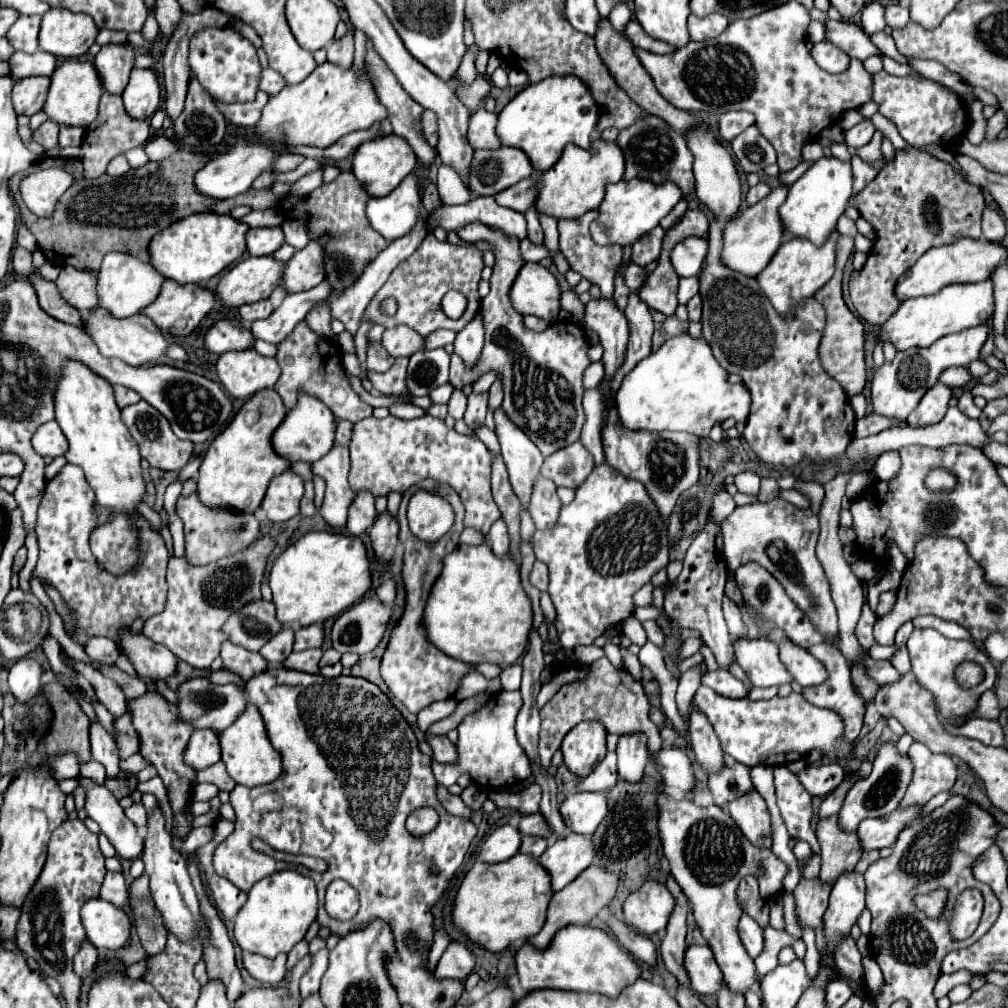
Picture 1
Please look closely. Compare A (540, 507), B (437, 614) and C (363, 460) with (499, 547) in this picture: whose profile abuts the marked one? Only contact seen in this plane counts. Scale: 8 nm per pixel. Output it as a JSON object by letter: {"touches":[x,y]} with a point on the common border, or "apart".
{"A":"apart","B":{"touches":[494,552]},"C":{"touches":[492,524]}}

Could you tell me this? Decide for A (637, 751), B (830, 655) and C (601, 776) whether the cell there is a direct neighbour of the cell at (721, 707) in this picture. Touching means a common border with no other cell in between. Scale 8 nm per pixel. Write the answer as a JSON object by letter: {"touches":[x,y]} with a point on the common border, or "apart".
{"A":"apart","B":{"touches":[832,710]},"C":"apart"}

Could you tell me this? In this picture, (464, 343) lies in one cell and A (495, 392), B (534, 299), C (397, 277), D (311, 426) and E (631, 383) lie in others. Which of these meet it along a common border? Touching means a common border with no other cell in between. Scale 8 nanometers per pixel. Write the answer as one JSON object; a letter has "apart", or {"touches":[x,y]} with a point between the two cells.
{"A":"apart","B":"apart","C":{"touches":[468,323]},"D":"apart","E":"apart"}

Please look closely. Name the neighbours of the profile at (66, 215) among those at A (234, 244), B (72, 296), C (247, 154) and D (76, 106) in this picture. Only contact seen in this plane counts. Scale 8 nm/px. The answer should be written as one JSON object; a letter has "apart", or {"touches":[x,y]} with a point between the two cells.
{"A":{"touches":[179,220]},"B":{"touches":[78,269]},"C":{"touches":[209,196]},"D":"apart"}

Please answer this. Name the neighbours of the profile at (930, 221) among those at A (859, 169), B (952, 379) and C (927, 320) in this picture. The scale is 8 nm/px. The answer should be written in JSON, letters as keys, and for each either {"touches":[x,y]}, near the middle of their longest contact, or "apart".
{"A":{"touches":[865,186]},"B":"apart","C":{"touches":[891,314]}}

